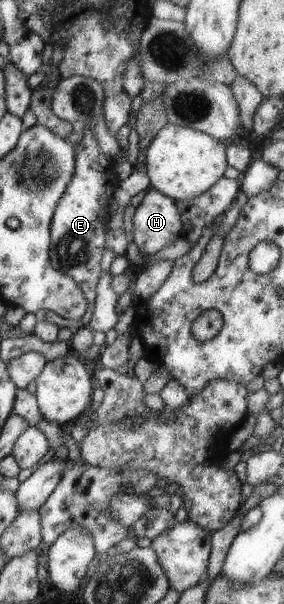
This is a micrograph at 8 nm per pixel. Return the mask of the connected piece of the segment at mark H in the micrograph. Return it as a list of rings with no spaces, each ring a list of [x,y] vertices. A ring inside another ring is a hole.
[[[154,188],[145,190],[141,203],[133,213],[133,243],[143,257],[151,257],[179,237],[179,211],[171,198]]]

